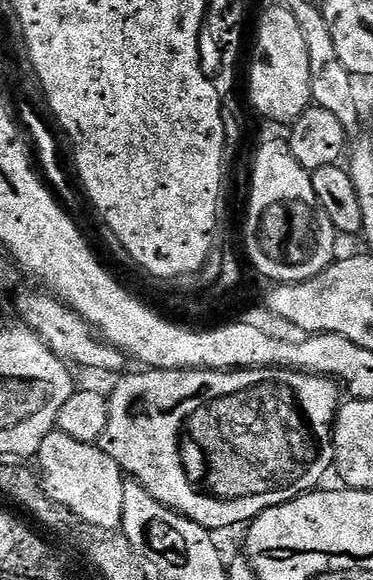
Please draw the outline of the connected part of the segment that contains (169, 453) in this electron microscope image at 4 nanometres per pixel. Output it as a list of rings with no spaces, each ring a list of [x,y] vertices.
[[[253,367],[251,369],[233,369],[231,371],[206,371],[203,369],[181,369],[178,371],[157,371],[140,369],[137,375],[125,374],[120,384],[110,391],[108,408],[110,417],[106,421],[106,433],[102,433],[99,446],[114,461],[118,461],[125,476],[142,484],[162,505],[171,511],[185,515],[190,521],[219,533],[223,527],[247,525],[258,518],[263,511],[289,503],[300,495],[321,486],[321,476],[326,469],[334,466],[332,450],[332,425],[336,421],[336,412],[340,409],[341,388],[333,380],[322,375],[309,375],[306,371],[293,371],[279,367]]]

